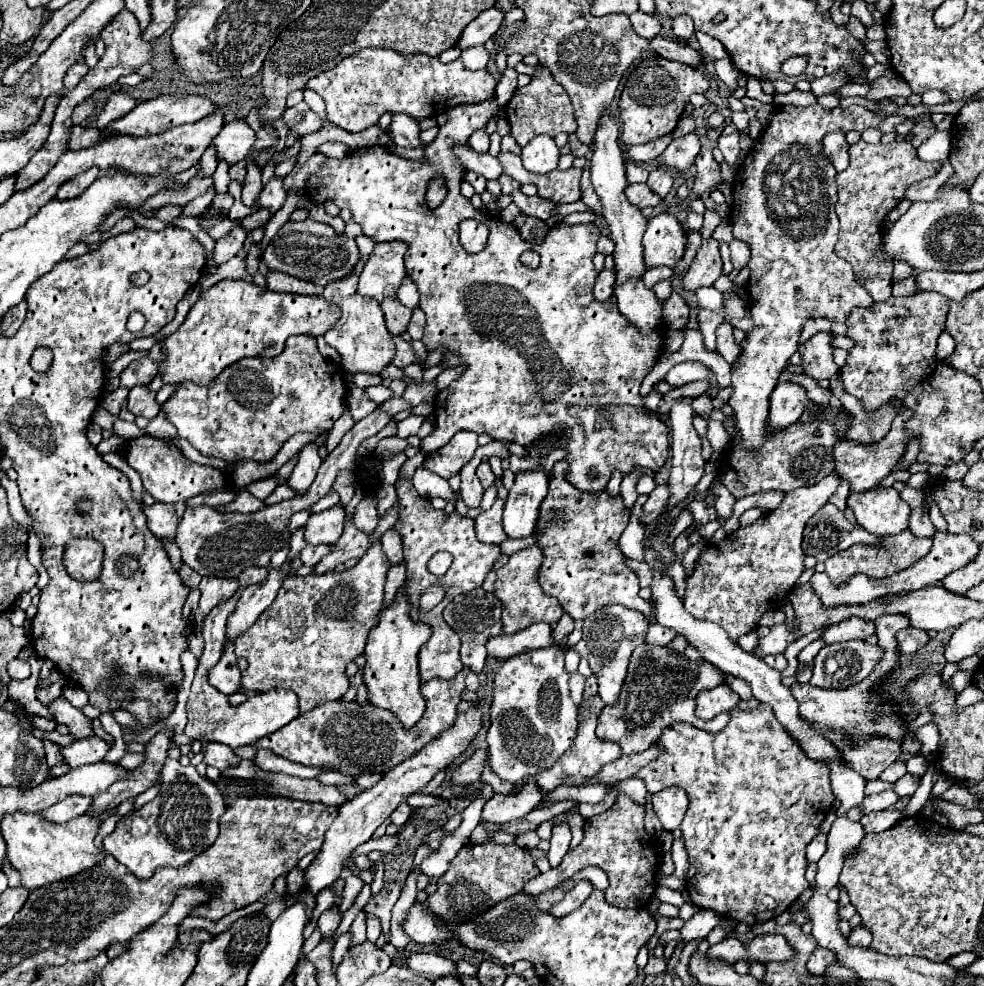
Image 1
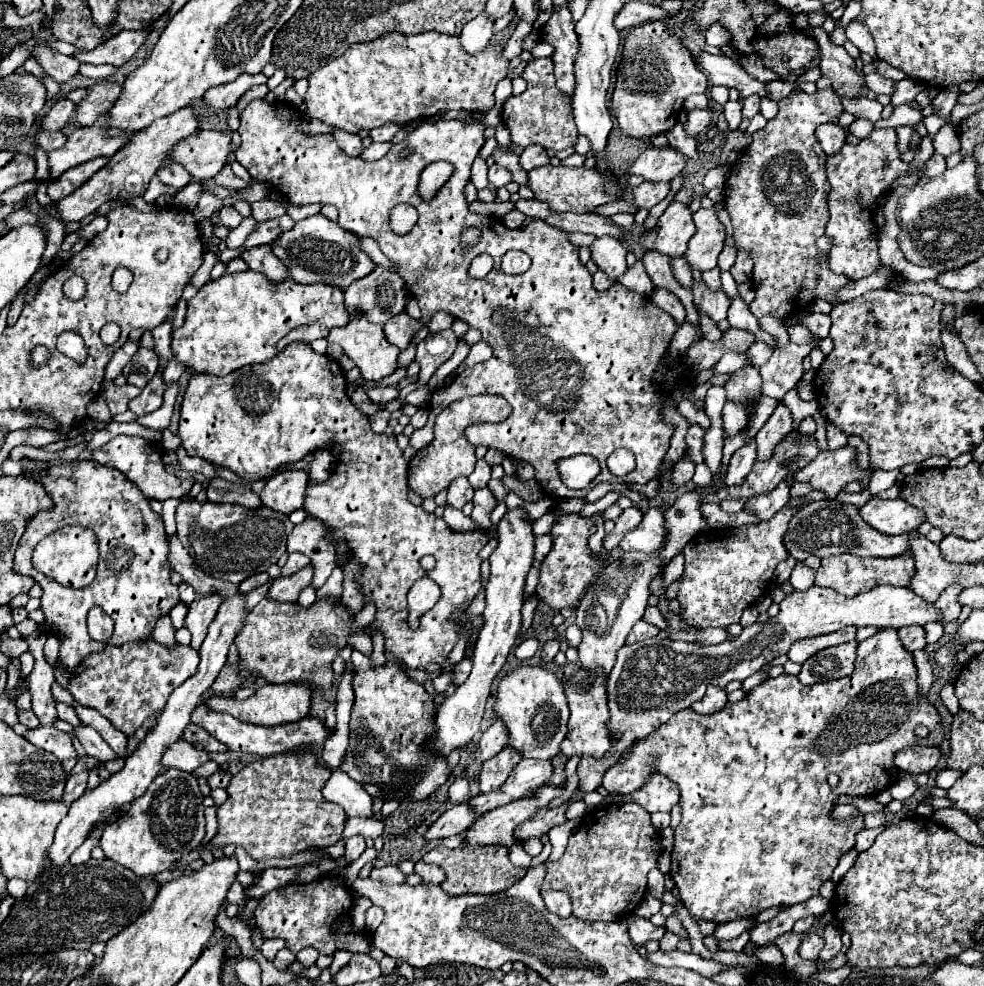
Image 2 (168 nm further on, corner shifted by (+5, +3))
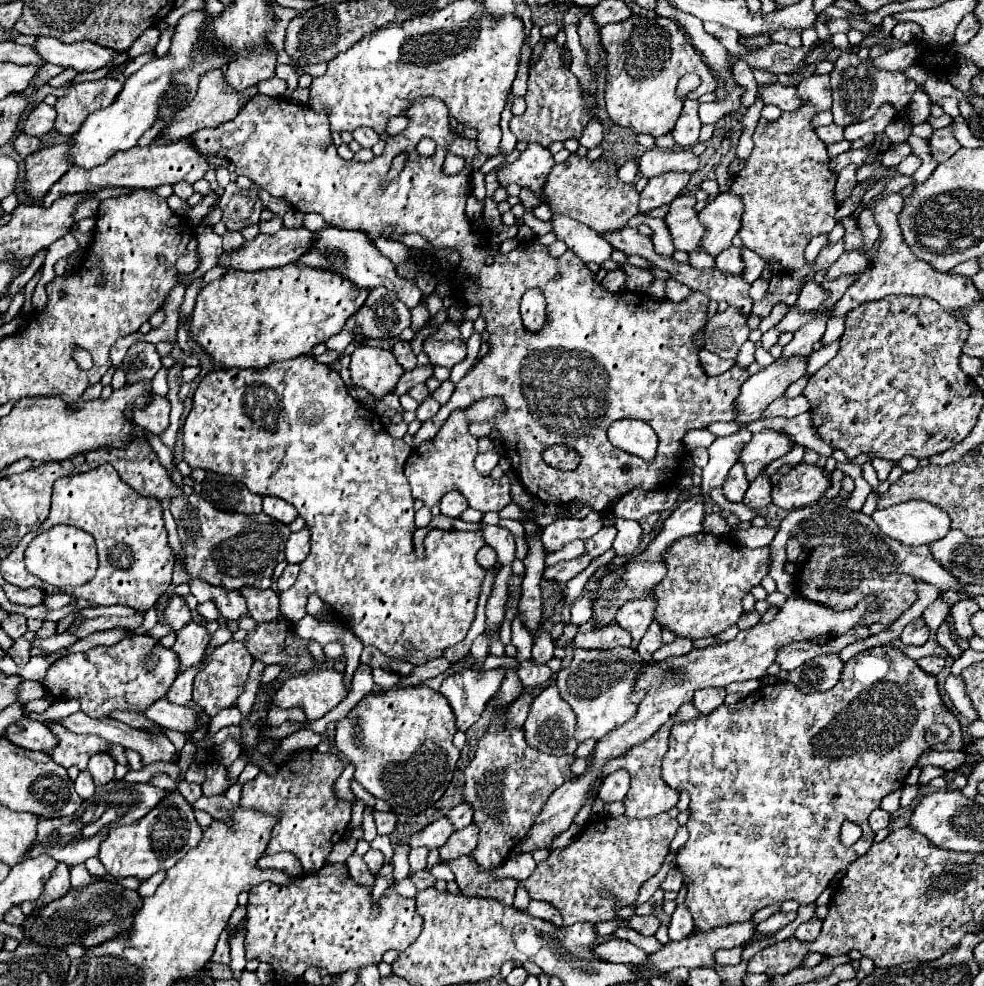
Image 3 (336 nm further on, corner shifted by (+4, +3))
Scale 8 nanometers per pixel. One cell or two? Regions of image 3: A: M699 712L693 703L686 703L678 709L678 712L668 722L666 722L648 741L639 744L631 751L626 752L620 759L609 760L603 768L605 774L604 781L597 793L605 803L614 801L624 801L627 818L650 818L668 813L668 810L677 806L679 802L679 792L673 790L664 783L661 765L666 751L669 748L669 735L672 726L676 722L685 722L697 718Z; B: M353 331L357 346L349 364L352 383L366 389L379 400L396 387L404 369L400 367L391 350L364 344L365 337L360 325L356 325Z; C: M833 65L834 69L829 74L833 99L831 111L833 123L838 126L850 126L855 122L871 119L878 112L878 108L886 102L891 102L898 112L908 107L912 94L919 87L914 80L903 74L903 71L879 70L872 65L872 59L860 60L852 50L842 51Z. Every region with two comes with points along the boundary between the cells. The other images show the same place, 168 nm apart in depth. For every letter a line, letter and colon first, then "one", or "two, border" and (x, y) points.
A: two, border (605, 775), (620, 767), (627, 771), (630, 781), (627, 792), (623, 797), (624, 800)
B: one
C: one

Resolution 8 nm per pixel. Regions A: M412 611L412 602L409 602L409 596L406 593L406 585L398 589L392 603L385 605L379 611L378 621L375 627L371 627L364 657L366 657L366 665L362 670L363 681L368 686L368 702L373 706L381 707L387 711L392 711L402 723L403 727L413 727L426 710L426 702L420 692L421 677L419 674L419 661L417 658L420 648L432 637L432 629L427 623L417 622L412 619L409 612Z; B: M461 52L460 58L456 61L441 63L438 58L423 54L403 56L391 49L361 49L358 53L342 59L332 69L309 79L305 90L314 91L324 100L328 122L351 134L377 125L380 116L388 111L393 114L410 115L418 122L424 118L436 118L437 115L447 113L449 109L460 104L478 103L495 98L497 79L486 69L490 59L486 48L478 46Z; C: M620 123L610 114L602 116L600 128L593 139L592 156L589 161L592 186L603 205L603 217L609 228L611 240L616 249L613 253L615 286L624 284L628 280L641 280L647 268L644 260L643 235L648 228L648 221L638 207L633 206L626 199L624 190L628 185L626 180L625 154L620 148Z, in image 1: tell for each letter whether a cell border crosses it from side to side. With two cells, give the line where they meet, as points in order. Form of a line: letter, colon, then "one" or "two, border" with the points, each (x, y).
A: one
B: two, border (459, 58), (471, 70), (485, 69)
C: one

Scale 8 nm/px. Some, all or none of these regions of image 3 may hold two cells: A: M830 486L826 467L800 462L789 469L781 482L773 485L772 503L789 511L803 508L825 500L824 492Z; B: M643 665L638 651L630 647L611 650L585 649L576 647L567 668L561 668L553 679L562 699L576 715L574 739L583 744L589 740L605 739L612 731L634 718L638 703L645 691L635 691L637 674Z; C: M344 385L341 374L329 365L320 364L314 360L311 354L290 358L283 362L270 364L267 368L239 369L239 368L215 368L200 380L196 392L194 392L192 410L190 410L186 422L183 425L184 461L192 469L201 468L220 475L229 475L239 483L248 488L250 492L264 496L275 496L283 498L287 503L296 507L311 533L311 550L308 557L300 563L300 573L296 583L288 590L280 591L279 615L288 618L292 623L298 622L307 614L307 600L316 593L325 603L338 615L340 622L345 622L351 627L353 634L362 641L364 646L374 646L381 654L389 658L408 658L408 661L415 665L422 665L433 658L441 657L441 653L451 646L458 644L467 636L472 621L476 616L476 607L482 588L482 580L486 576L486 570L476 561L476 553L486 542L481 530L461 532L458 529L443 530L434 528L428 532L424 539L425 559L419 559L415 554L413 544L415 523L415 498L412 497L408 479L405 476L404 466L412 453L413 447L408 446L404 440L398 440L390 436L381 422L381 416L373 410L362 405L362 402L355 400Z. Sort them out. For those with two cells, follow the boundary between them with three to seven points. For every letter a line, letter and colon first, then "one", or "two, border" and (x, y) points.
A: one
B: one
C: one

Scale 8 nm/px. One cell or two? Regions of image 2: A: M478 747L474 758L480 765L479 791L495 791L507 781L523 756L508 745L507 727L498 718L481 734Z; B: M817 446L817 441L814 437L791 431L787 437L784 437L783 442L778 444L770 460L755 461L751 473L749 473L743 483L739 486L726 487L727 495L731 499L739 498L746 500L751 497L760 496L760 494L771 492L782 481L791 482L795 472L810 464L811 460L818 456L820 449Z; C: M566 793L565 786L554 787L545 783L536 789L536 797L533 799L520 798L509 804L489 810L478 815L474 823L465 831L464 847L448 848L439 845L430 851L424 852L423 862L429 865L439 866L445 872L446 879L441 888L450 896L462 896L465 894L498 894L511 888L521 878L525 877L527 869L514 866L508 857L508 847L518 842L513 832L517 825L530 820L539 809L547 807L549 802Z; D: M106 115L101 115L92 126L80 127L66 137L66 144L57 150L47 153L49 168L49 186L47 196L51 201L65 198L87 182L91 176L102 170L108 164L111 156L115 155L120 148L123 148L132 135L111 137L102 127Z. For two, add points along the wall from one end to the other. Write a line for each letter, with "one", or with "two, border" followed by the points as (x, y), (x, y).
A: two, border (508, 745), (505, 745), (496, 754), (479, 764)
B: one
C: two, border (465, 846), (500, 844), (507, 847)
D: two, border (109, 158), (99, 156), (89, 159), (69, 167), (58, 177), (50, 181)

